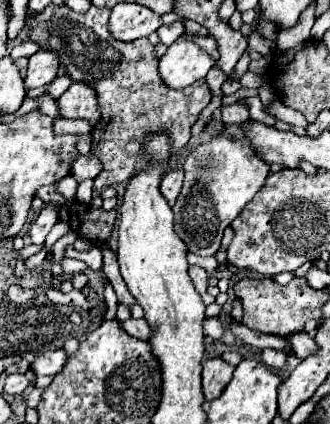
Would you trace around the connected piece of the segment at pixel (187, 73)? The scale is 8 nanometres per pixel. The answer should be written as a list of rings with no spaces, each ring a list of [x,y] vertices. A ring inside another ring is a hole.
[[[175,40],[159,58],[161,80],[169,88],[187,88],[207,76],[215,62],[189,40]]]

